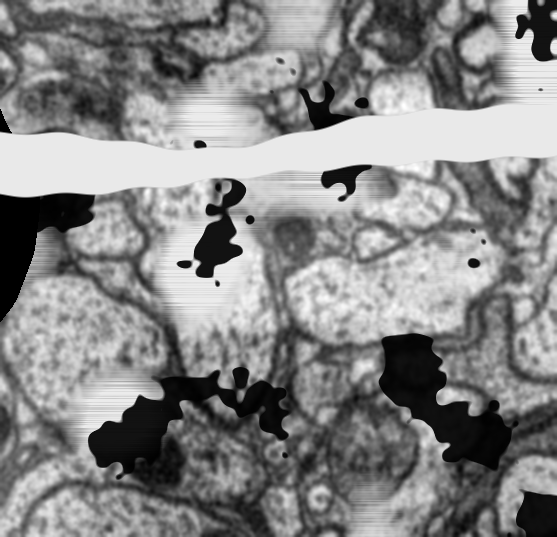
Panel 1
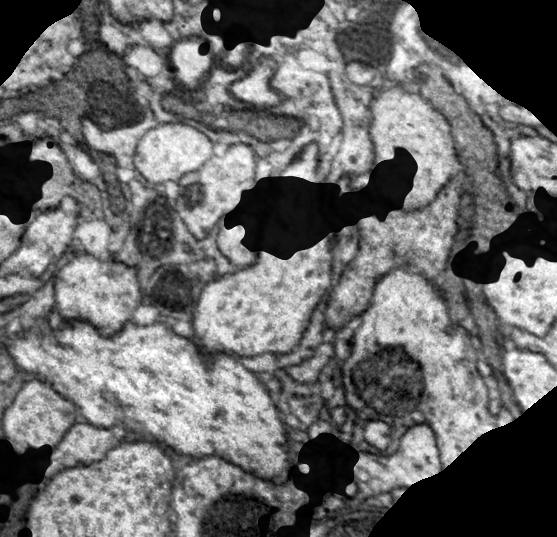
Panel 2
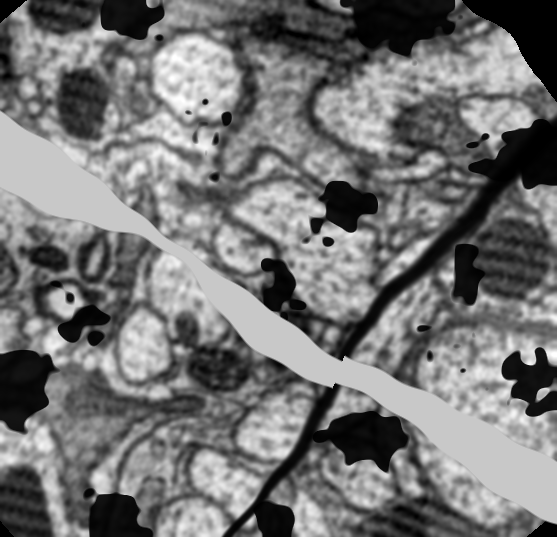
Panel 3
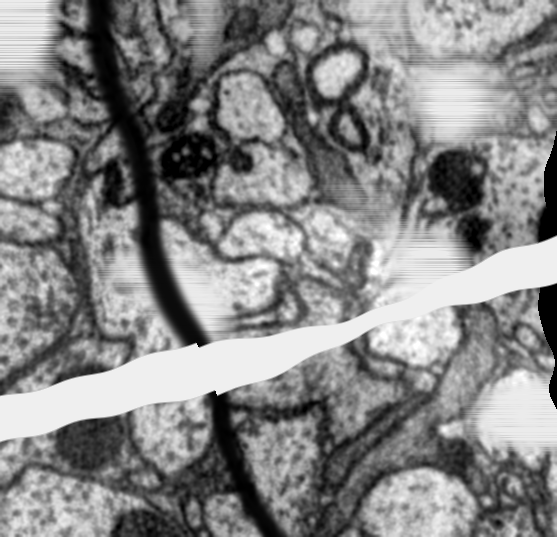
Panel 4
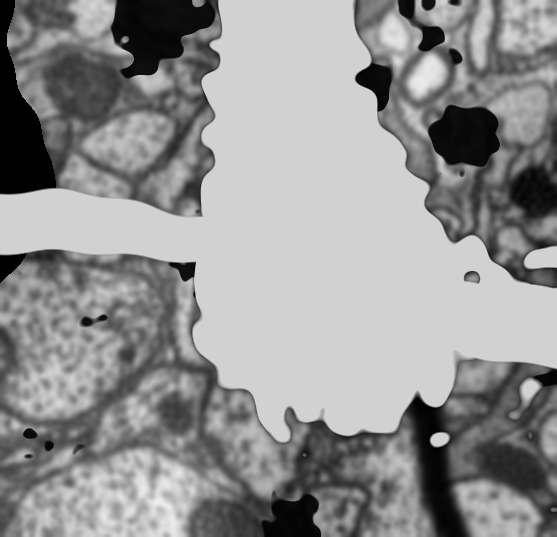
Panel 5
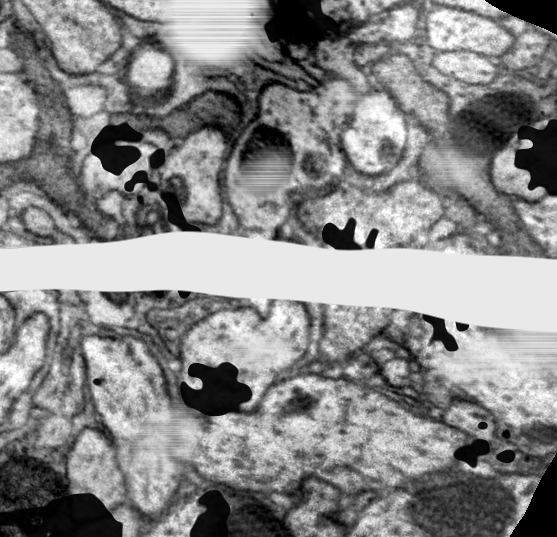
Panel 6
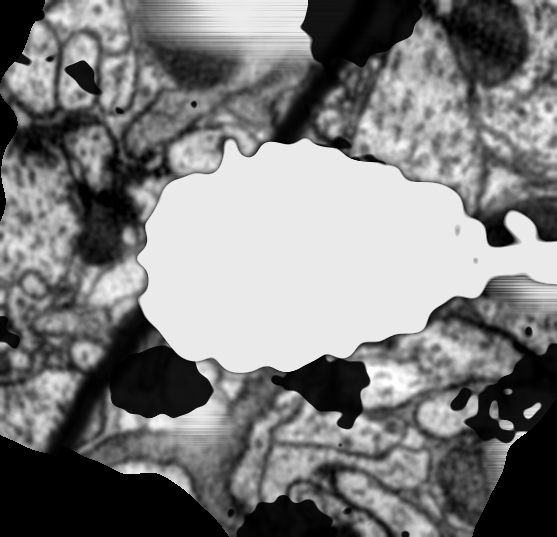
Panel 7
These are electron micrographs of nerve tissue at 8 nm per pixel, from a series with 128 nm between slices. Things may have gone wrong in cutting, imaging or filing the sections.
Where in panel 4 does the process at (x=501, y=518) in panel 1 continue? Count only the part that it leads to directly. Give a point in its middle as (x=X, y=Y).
(x=424, y=512)

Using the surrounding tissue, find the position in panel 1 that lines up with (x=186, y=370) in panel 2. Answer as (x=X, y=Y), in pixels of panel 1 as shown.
(x=238, y=313)

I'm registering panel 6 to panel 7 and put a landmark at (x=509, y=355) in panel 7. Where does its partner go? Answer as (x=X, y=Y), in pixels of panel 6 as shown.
(x=149, y=526)

